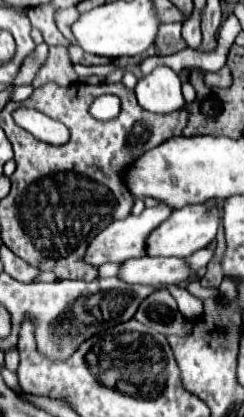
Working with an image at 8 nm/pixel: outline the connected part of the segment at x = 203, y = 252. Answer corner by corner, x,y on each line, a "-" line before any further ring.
204,203
186,205
178,211
174,211
158,229
154,229
154,233
150,233
148,255
160,255
160,257
188,257
190,255
188,261
190,261
190,265
194,265
194,271
198,271
204,265
208,265
212,257
216,257
216,249
208,249
208,245
216,239
220,225
222,225
222,217
220,217
218,205
212,205
212,207
208,207

